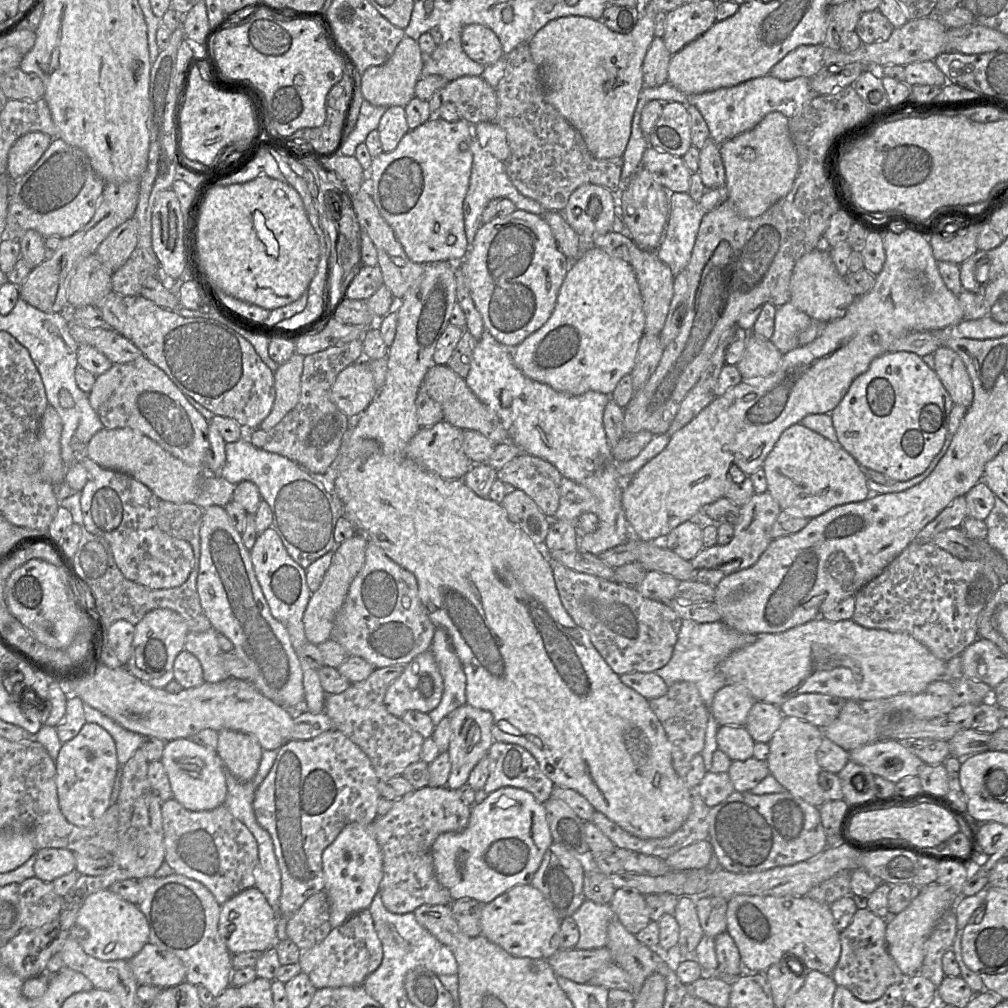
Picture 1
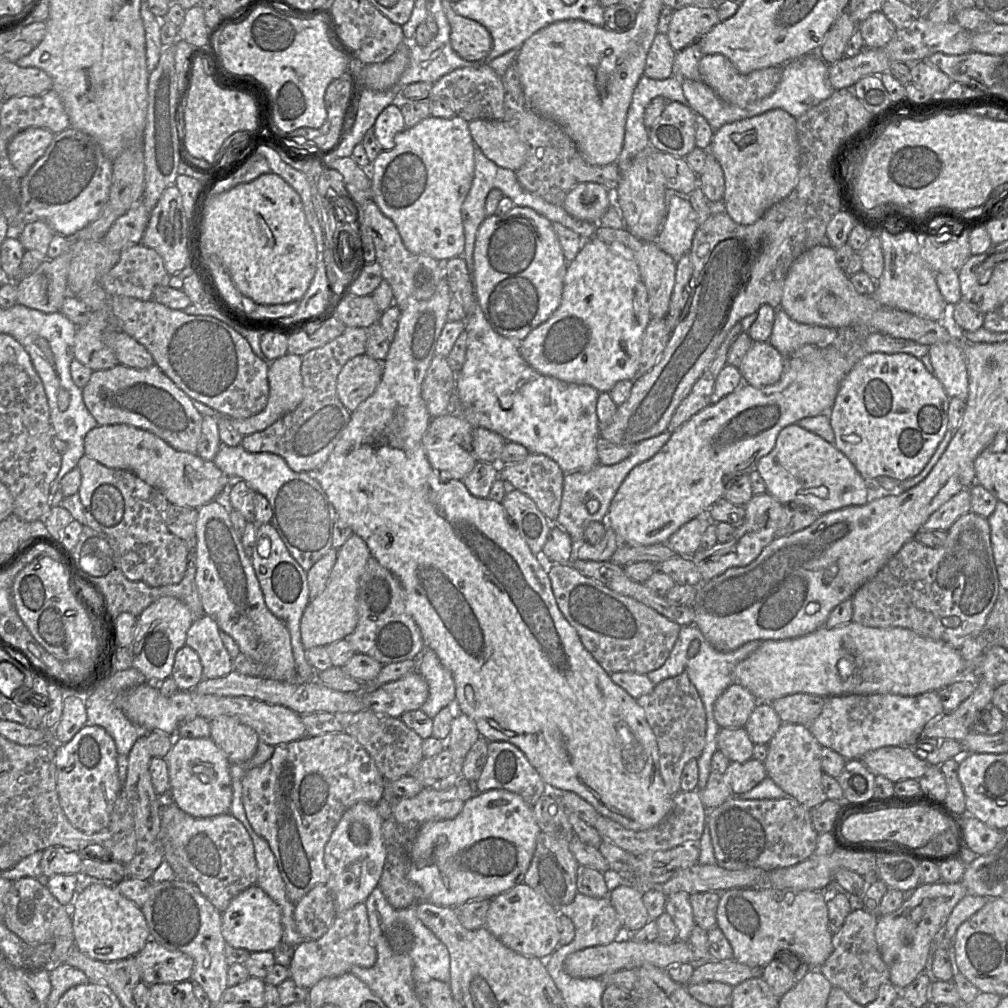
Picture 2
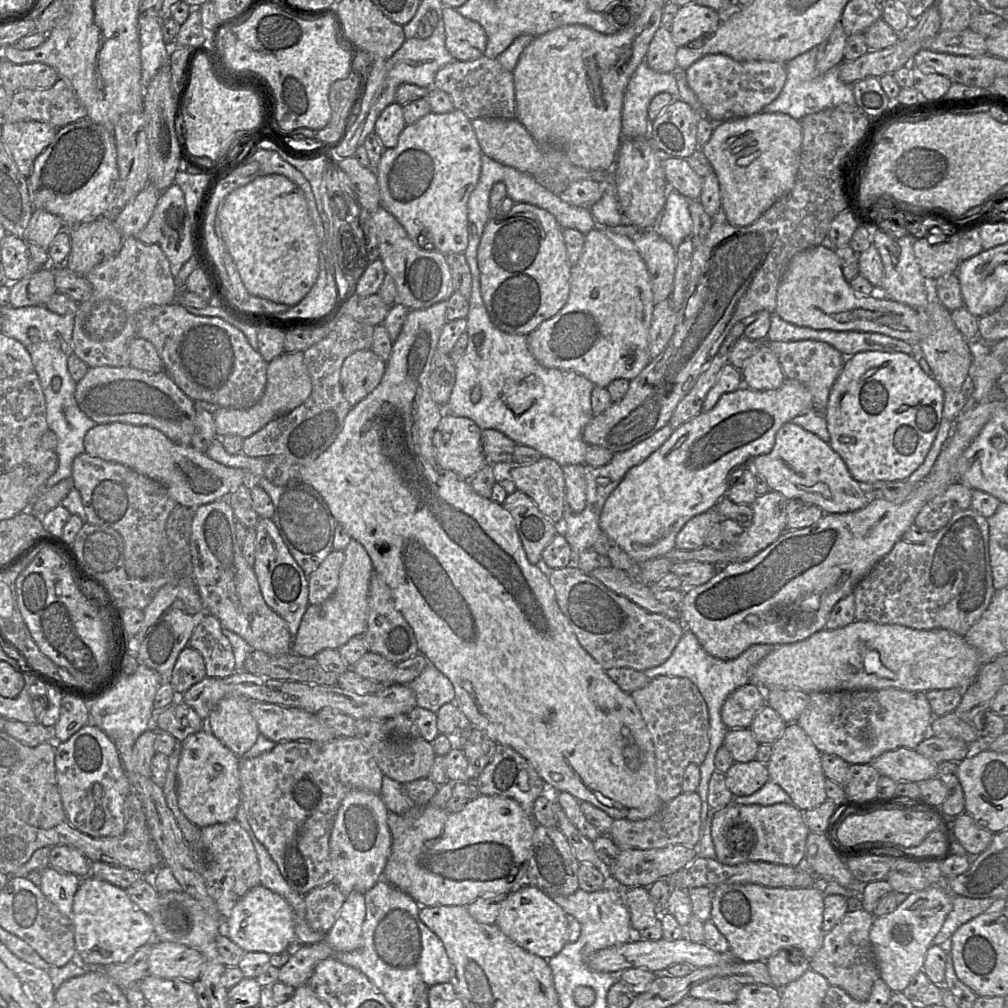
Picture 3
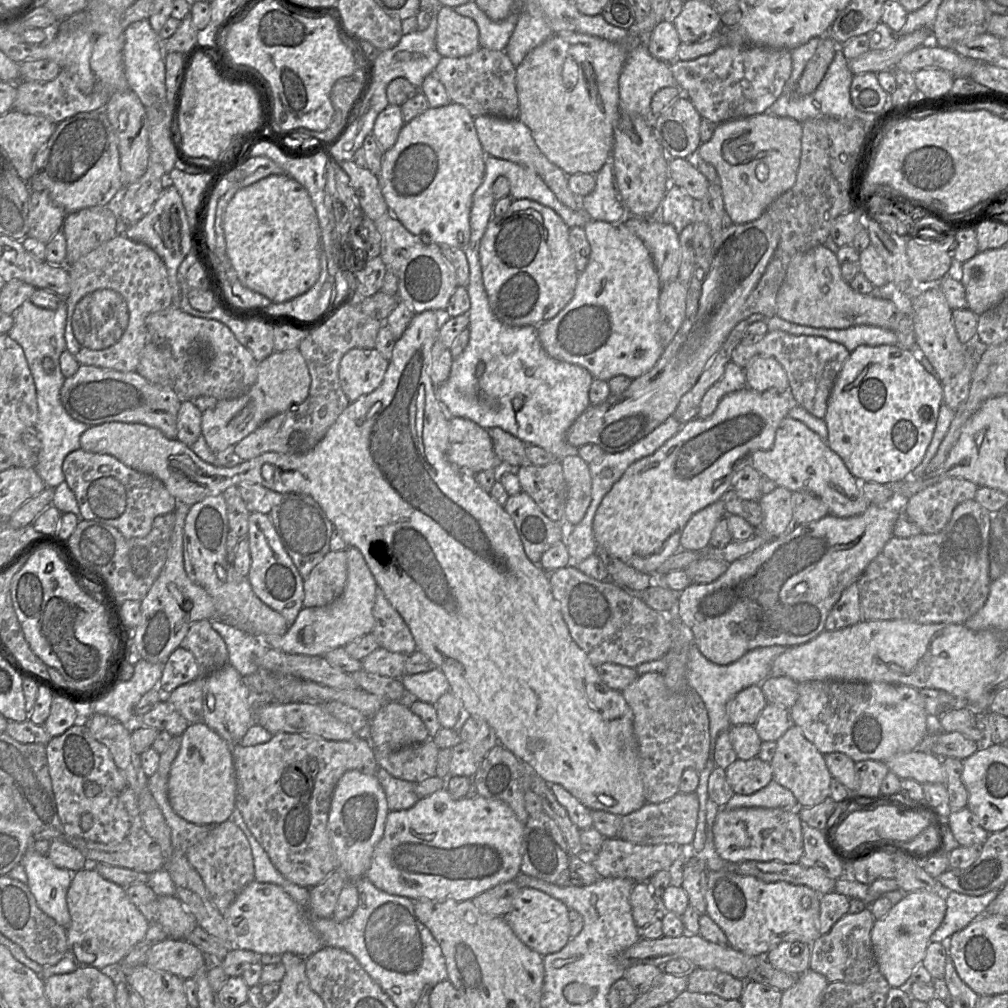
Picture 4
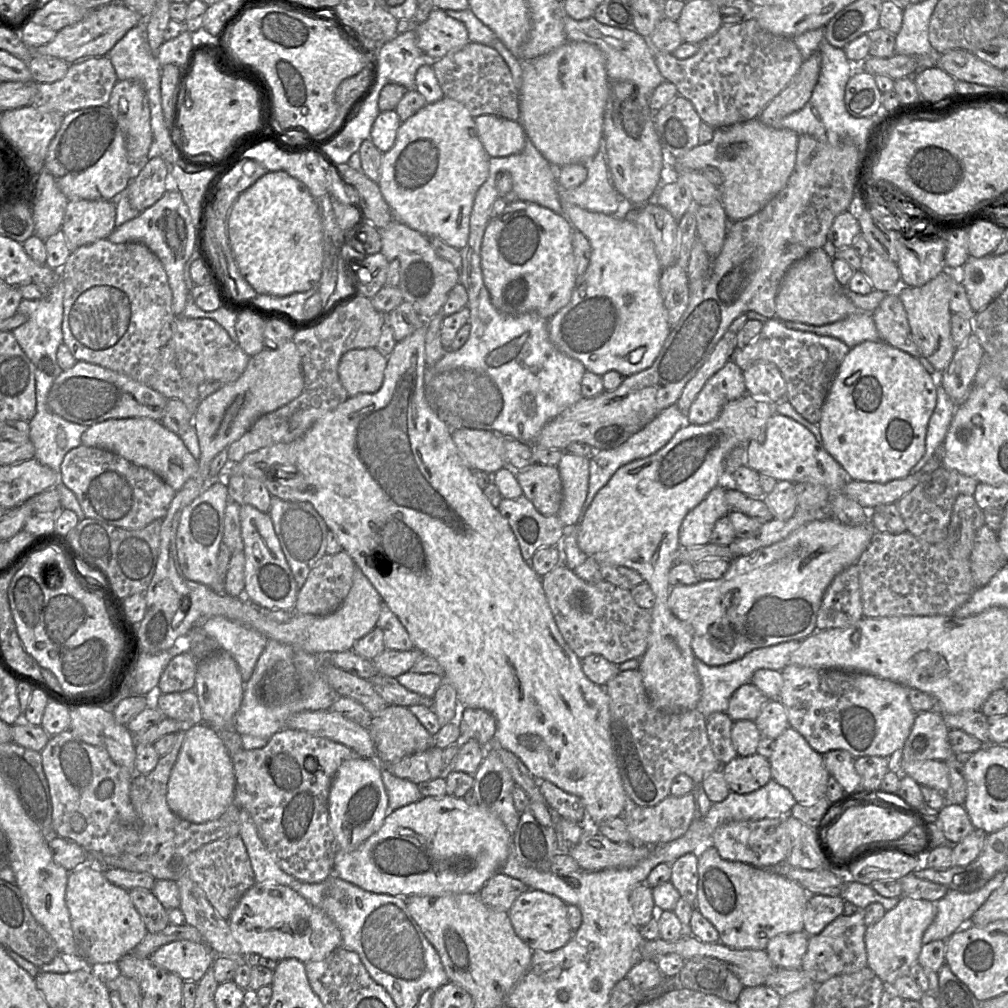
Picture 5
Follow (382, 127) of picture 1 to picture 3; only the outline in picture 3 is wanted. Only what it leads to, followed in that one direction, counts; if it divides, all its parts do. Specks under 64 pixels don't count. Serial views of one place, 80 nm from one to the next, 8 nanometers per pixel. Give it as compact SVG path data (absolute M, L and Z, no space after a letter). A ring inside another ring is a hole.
M394 102L387 106L374 126L374 132L384 149L392 149L398 144L399 135L405 126L402 105Z

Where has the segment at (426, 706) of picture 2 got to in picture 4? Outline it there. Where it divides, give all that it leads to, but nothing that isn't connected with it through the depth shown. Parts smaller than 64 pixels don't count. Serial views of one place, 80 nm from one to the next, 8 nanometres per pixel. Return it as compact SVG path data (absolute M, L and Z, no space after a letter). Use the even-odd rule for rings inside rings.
M438 668L428 672L403 675L400 680L411 700L431 705L435 705L437 700L450 689L445 675Z

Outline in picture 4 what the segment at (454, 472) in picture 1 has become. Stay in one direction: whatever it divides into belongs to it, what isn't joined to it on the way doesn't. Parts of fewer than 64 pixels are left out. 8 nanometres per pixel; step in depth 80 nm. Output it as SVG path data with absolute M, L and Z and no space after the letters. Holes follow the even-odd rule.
M449 417L446 455L450 463L473 475L500 463L489 431L462 417Z

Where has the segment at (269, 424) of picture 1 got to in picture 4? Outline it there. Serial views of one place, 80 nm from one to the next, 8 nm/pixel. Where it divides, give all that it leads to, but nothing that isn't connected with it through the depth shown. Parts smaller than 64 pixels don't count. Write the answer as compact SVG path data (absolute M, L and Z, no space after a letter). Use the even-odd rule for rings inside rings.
M299 350L274 351L258 363L255 384L243 395L219 400L214 408L202 412L201 435L214 453L237 444L273 416L302 403L309 394L310 375Z

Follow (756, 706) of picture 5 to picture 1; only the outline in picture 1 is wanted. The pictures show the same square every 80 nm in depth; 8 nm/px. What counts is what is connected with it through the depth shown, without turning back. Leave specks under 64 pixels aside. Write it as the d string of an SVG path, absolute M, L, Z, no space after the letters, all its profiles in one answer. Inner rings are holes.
M726 684L716 692L712 712L719 726L744 726L755 699L743 688Z

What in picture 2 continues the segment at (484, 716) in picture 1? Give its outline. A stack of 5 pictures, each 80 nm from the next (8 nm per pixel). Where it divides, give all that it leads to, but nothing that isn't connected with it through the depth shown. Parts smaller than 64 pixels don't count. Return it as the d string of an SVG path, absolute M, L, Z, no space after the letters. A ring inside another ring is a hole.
M457 713L453 718L451 730L446 740L446 748L450 750L452 756L452 766L450 774L438 781L437 790L446 791L457 785L462 777L462 767L465 756L480 737L475 722L463 713Z

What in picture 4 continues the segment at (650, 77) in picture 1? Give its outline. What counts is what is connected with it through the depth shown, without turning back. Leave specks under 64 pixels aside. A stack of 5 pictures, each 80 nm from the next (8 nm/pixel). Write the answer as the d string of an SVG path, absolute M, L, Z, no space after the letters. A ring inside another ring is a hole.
M663 19L648 35L646 46L652 56L671 63L676 60L681 43L674 24Z

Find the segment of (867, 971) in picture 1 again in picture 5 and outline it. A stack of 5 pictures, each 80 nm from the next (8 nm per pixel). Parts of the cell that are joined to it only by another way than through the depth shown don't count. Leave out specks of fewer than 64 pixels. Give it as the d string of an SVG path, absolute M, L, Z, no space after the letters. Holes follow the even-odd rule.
M864 910L851 916L840 915L820 934L809 937L808 949L803 957L801 970L811 978L814 984L820 985L834 976L852 974L867 966L865 946L867 926L864 915Z

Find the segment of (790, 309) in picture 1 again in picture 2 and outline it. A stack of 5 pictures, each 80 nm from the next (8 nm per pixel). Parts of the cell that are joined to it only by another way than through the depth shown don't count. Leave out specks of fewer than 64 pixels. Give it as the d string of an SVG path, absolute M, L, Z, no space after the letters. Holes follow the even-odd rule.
M781 308L776 309L772 333L768 342L775 347L781 355L788 359L801 346L813 344L816 346L829 346L839 336L834 328L802 324L794 321Z

